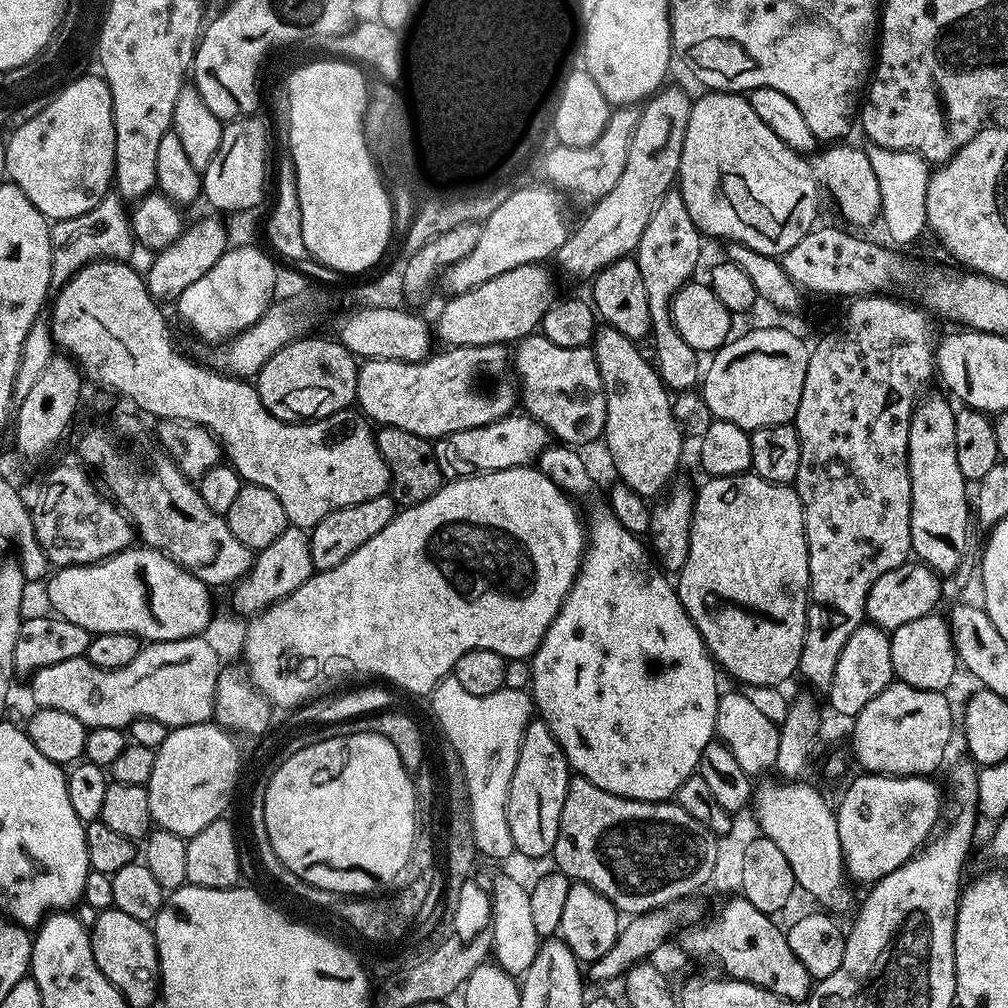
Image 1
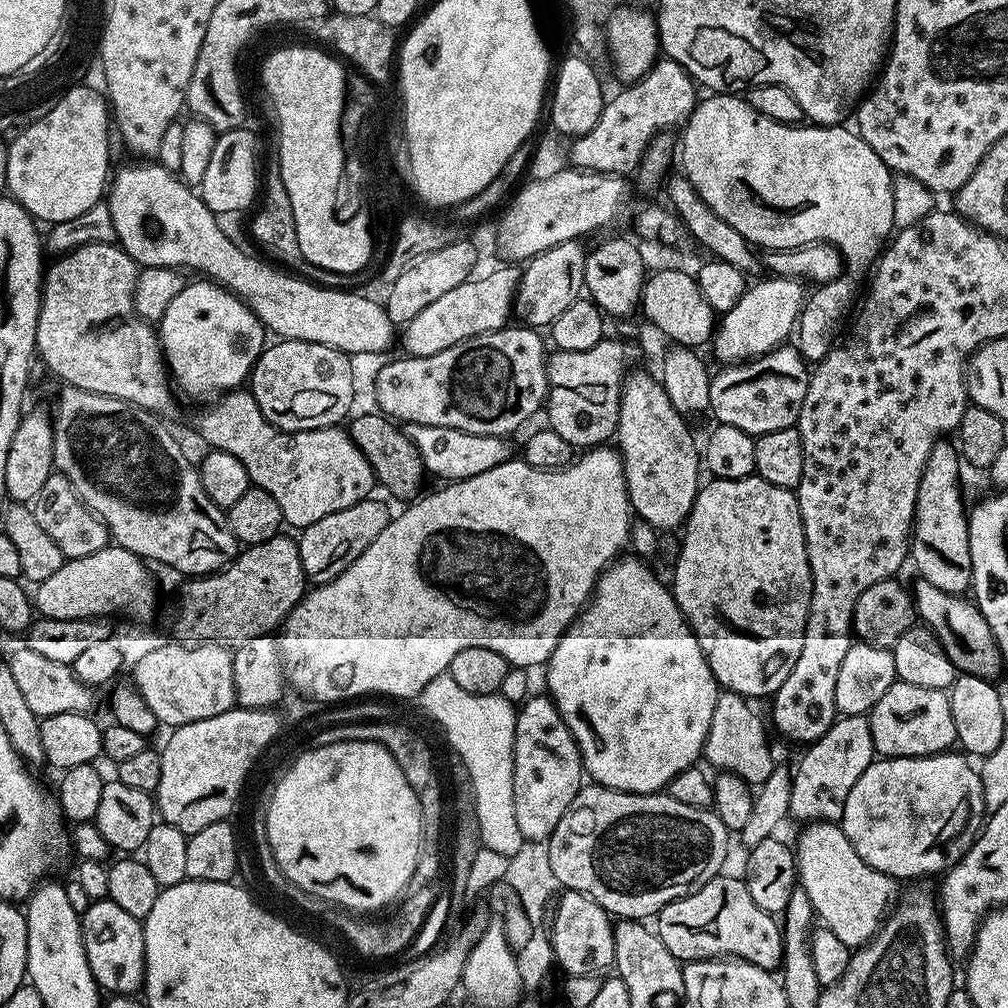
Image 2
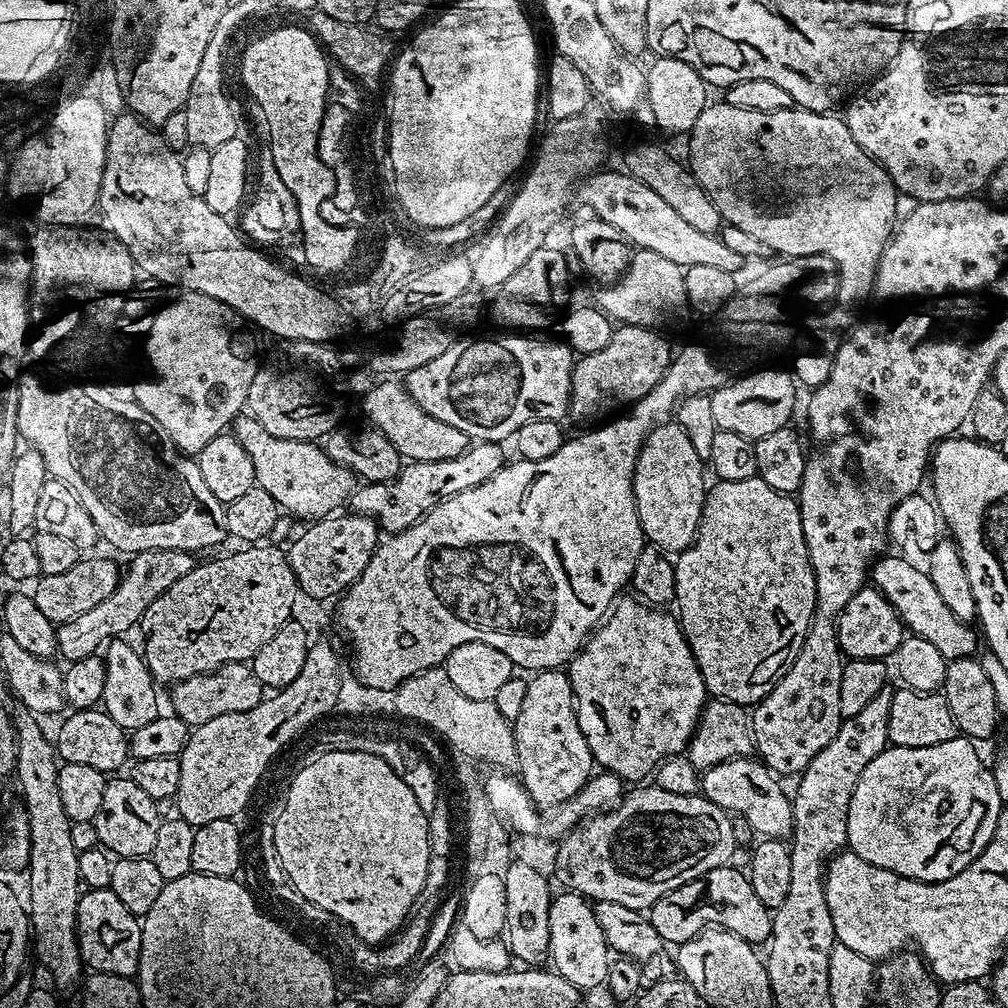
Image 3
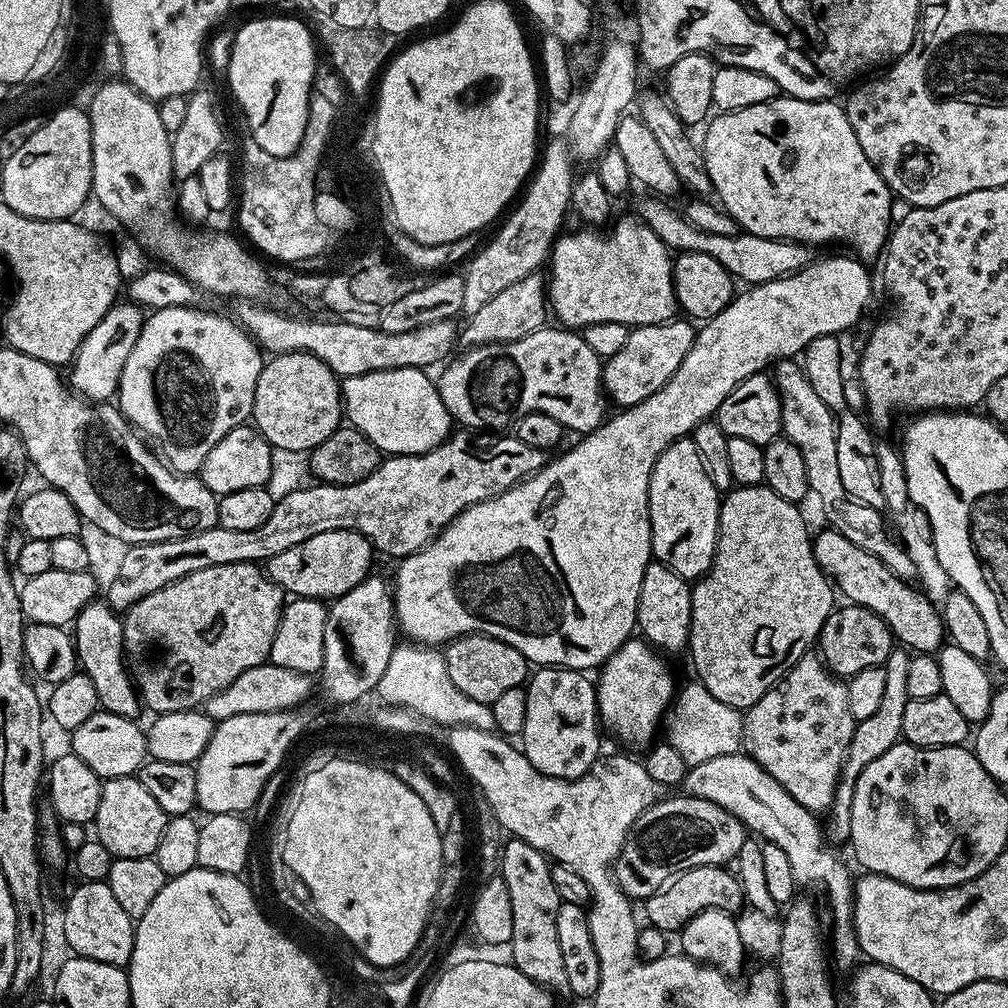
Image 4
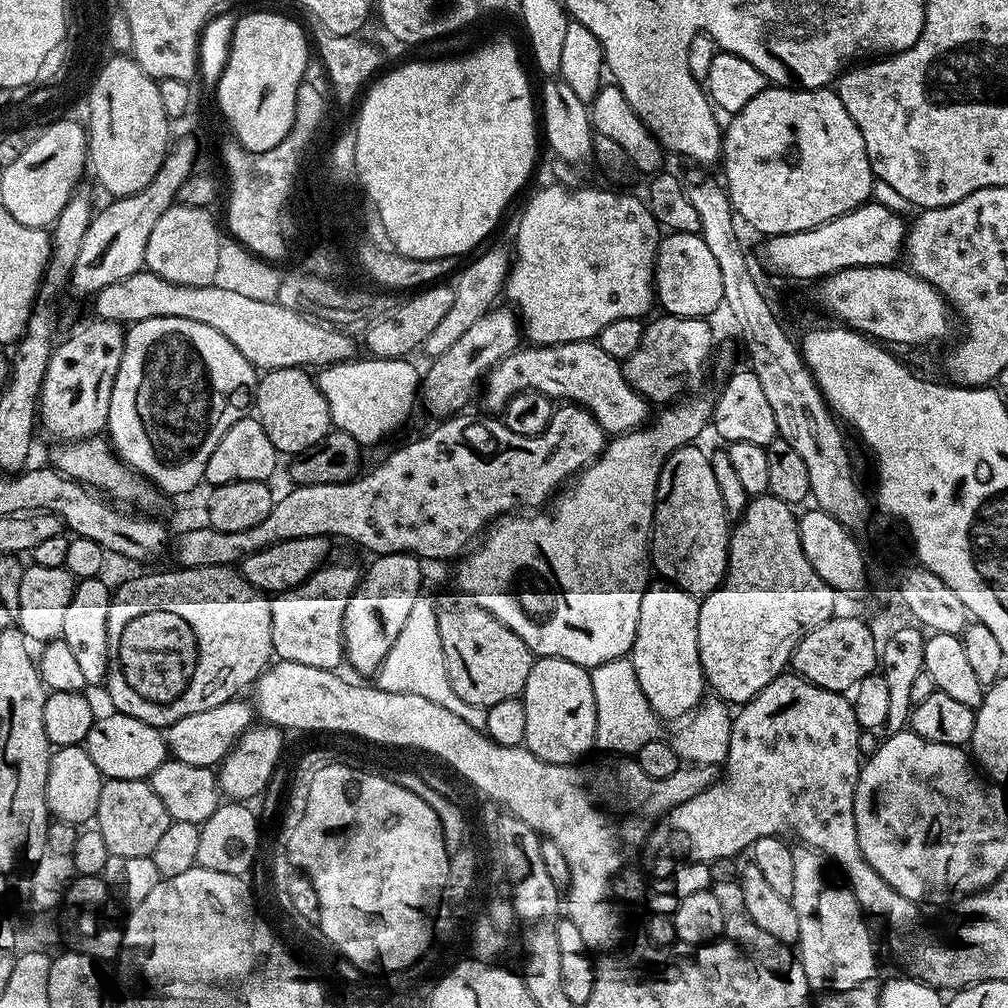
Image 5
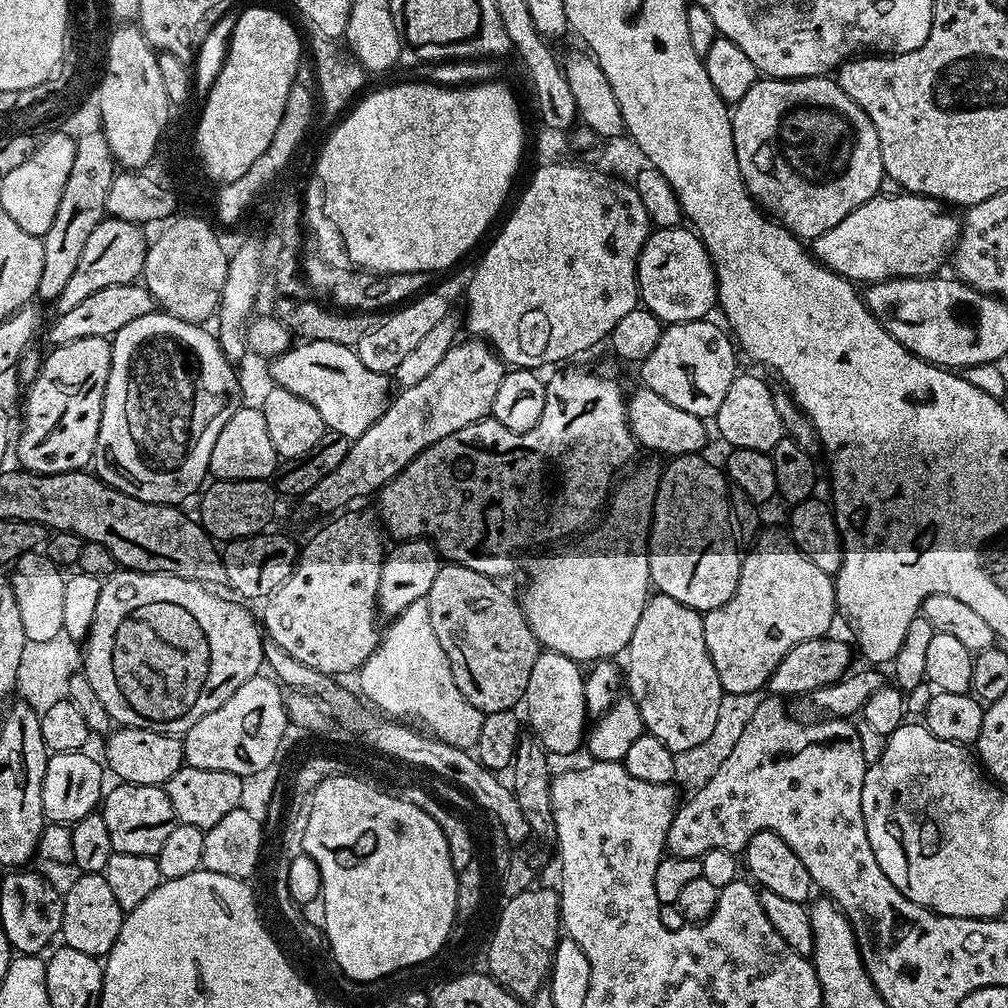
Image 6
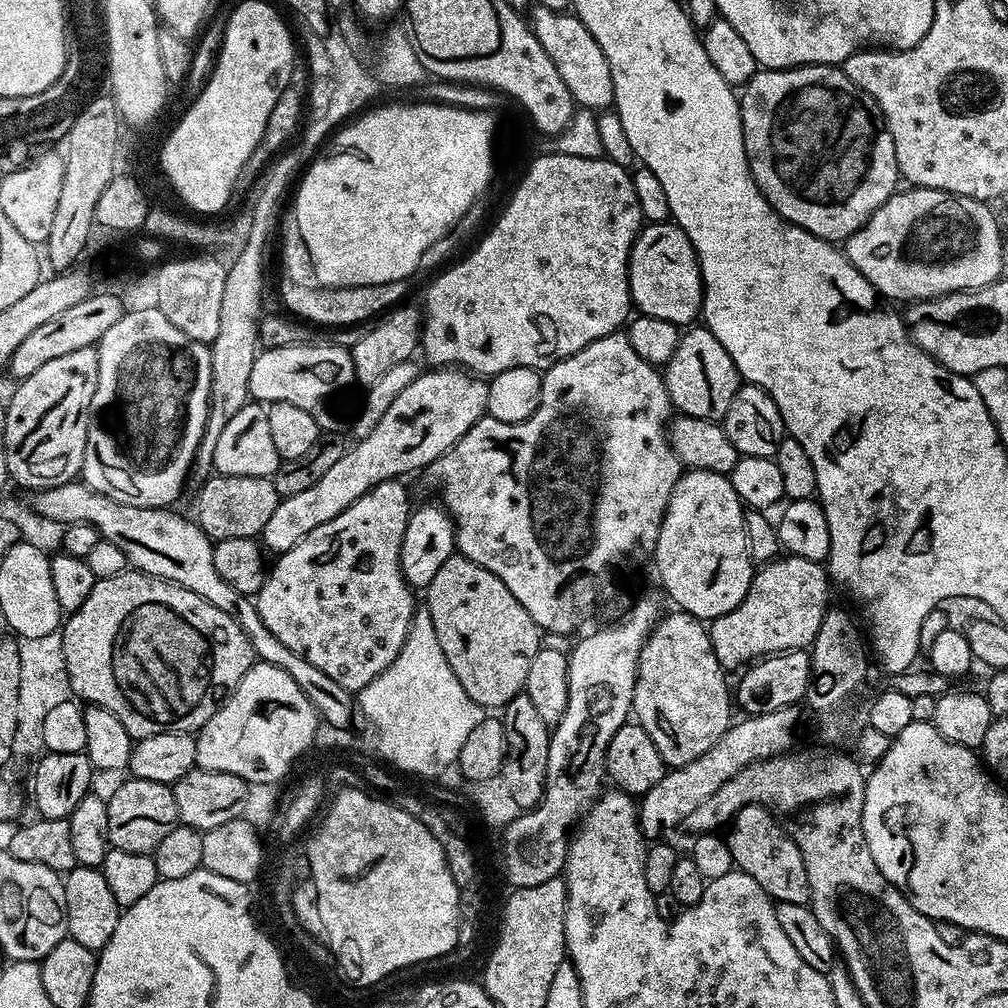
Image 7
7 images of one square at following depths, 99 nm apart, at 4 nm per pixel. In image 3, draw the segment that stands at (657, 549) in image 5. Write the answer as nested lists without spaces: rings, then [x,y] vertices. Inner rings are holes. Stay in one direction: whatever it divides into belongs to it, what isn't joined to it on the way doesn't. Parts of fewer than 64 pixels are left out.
[[[665,422],[656,425],[644,439],[644,445],[640,448],[638,462],[634,470],[634,498],[638,506],[638,518],[644,531],[644,539],[647,543],[658,546],[666,553],[679,554],[686,551],[698,534],[698,526],[704,509],[706,495],[706,483],[704,484],[705,461],[701,460],[698,450],[690,443],[686,430],[675,422]]]

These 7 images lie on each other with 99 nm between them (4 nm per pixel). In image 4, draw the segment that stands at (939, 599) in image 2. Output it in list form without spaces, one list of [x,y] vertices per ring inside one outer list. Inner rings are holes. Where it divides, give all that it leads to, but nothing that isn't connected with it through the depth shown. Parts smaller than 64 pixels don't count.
[[[833,530],[815,533],[812,541],[812,553],[823,570],[845,597],[847,603],[869,608],[882,618],[893,637],[905,649],[916,654],[932,654],[945,643],[944,618],[941,609],[933,604],[919,587],[894,574],[875,557],[850,542],[842,533]]]

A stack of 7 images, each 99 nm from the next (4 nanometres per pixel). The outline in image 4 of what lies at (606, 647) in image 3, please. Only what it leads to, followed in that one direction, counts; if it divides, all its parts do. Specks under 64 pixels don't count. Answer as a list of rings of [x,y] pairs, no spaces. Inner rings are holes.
[[[630,638],[599,669],[600,677],[595,677],[599,723],[624,744],[643,749],[651,745],[661,731],[664,713],[678,691],[678,683],[663,659],[667,660],[647,640]]]

